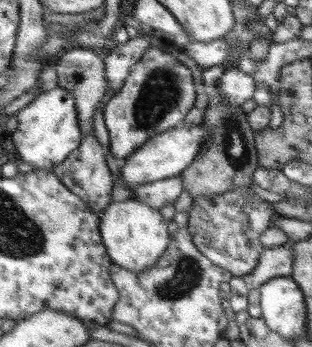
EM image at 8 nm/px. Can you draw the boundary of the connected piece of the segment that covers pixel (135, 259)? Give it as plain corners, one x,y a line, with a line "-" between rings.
139,200
111,203
100,215
100,222
103,244
106,244
110,260
131,272
147,272
160,260
170,242
167,224
160,212

